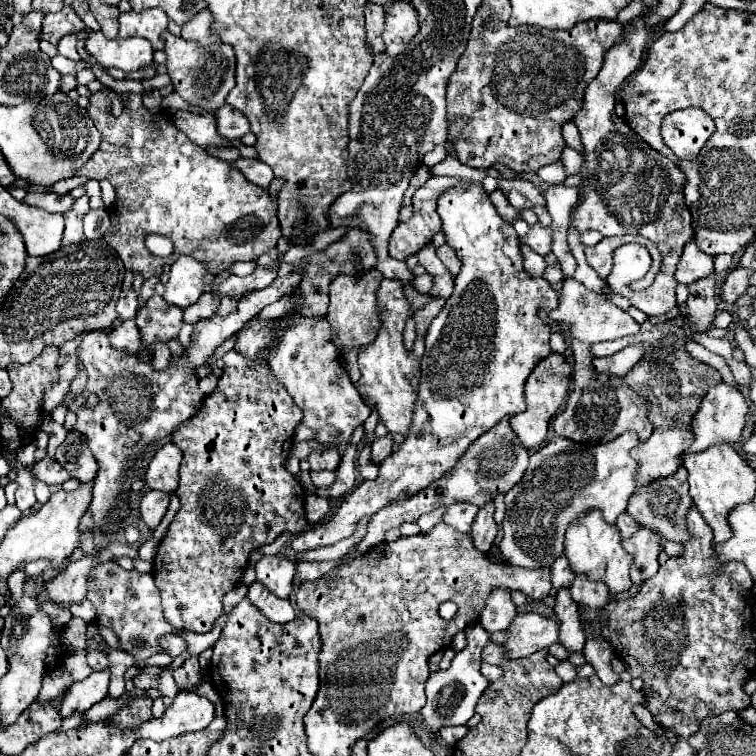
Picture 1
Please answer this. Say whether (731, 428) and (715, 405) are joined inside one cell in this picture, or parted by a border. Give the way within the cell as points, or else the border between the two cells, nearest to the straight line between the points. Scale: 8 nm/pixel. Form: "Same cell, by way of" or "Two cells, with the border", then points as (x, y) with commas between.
Same cell, by way of (720, 414)

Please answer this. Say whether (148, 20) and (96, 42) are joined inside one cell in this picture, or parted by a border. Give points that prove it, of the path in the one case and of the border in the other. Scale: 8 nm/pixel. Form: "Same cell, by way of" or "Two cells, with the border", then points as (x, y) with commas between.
Two cells, with the border (119, 37), (131, 38), (139, 36), (146, 38), (147, 41), (150, 41), (155, 51)

